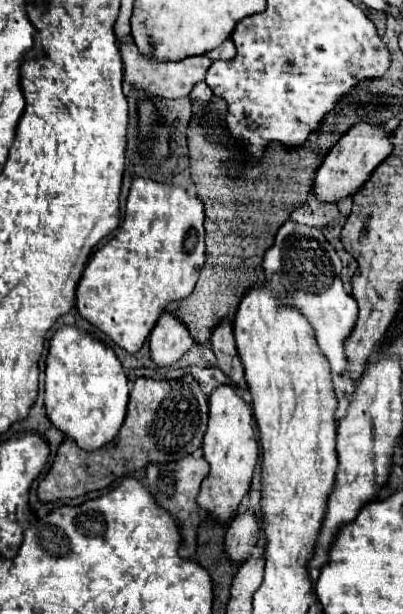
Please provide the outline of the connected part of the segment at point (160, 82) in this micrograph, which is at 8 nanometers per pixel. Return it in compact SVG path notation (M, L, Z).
M132 35L122 37L118 41L118 47L120 47L122 61L124 61L124 81L128 85L132 85L136 91L144 91L146 95L152 95L152 97L166 97L166 99L188 97L192 87L206 77L206 71L212 65L212 61L206 55L186 57L186 59L178 59L178 61L158 61L154 57L150 59L148 55L140 53Z

